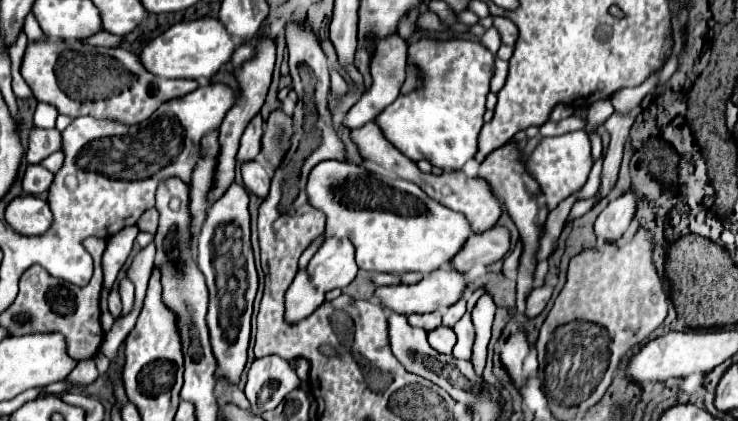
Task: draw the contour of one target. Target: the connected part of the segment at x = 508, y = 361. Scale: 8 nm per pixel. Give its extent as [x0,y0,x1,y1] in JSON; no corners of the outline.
[501,329,529,387]

